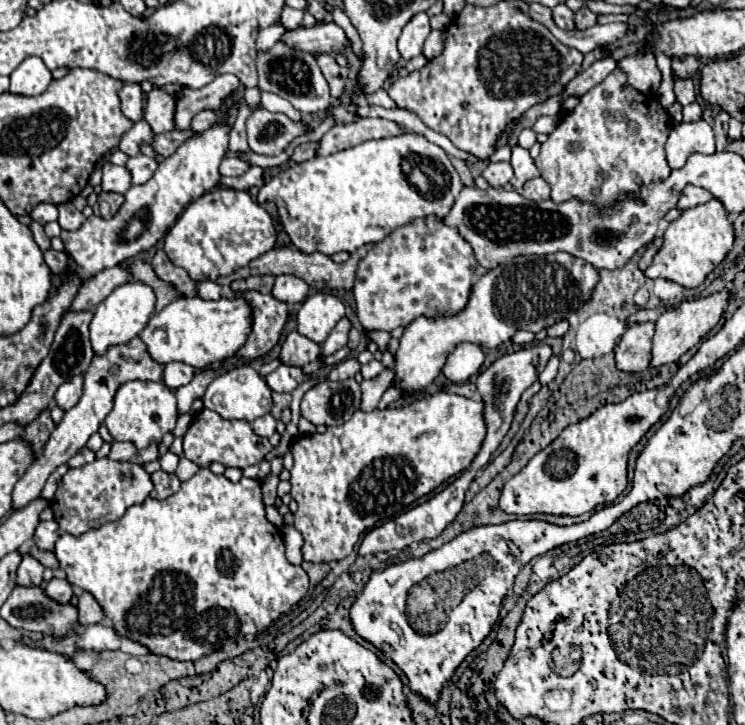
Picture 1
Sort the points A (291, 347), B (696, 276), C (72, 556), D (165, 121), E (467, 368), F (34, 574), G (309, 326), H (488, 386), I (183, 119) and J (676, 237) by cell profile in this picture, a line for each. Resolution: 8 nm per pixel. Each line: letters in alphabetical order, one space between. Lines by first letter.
A
B J
C
D
E
F
G
H
I

